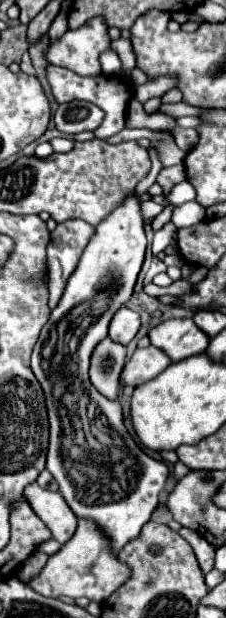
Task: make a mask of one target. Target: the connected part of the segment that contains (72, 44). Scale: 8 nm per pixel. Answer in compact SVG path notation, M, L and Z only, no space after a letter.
M99 18L89 20L77 30L67 30L59 40L51 42L45 50L45 60L53 66L73 70L81 76L101 72L99 54L109 48L107 24Z

